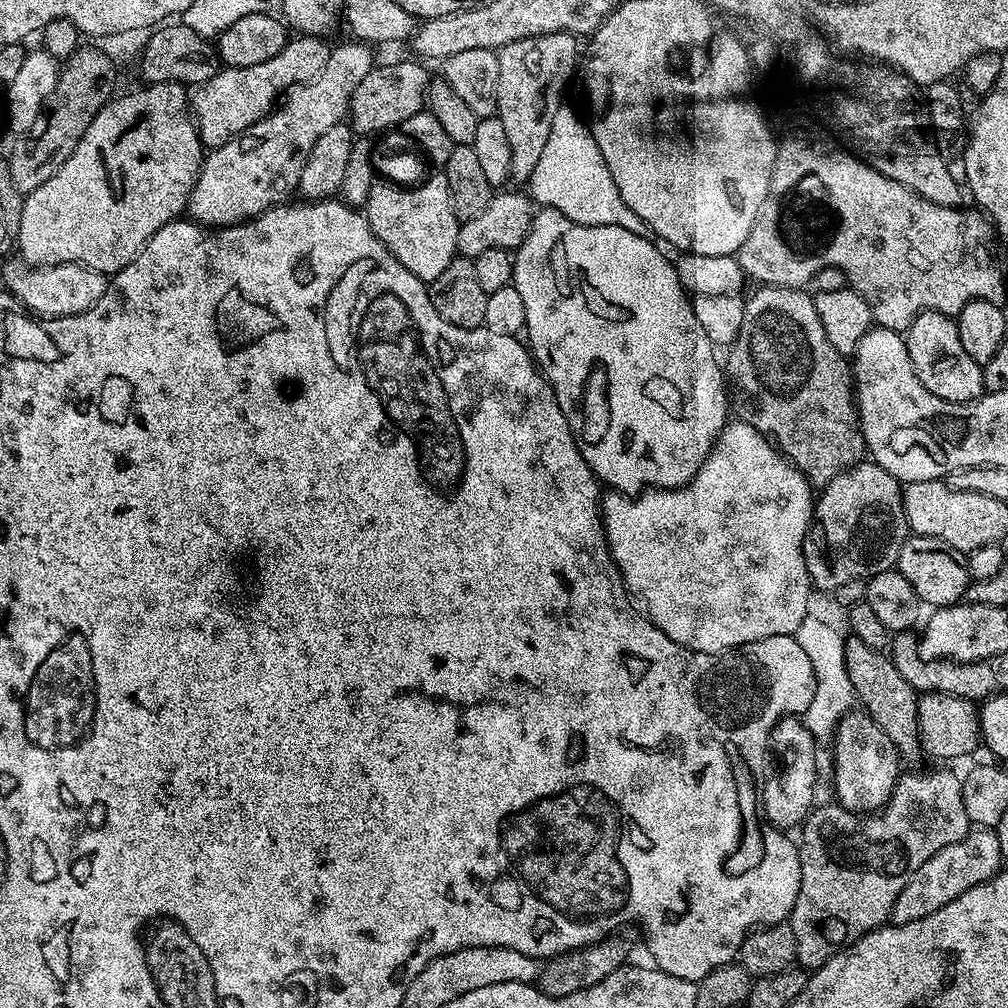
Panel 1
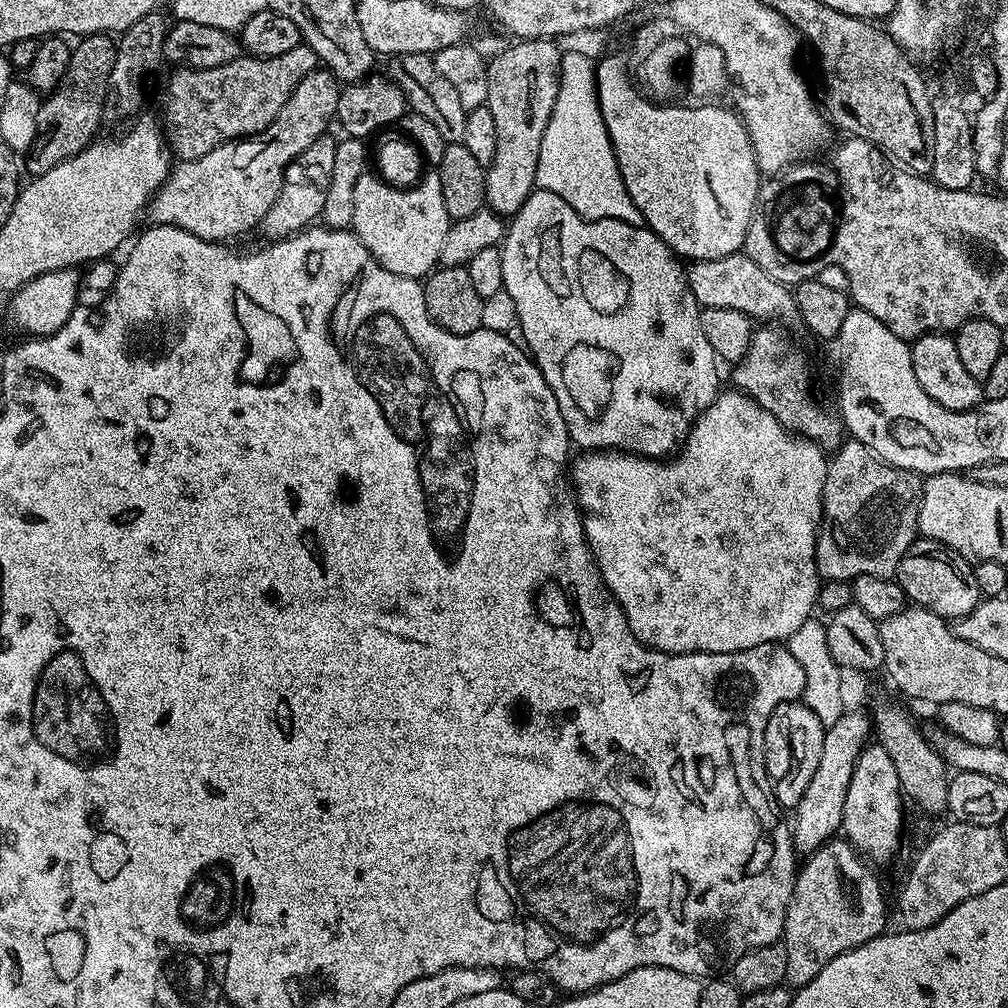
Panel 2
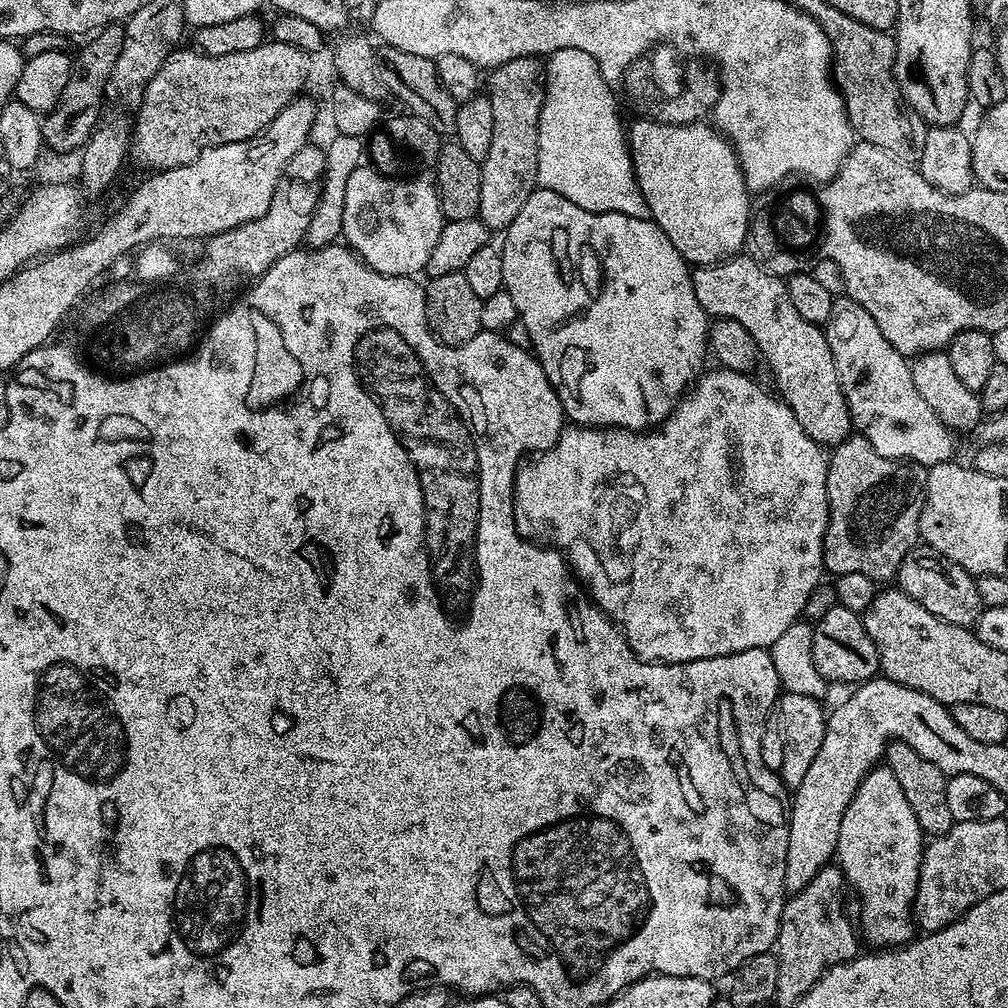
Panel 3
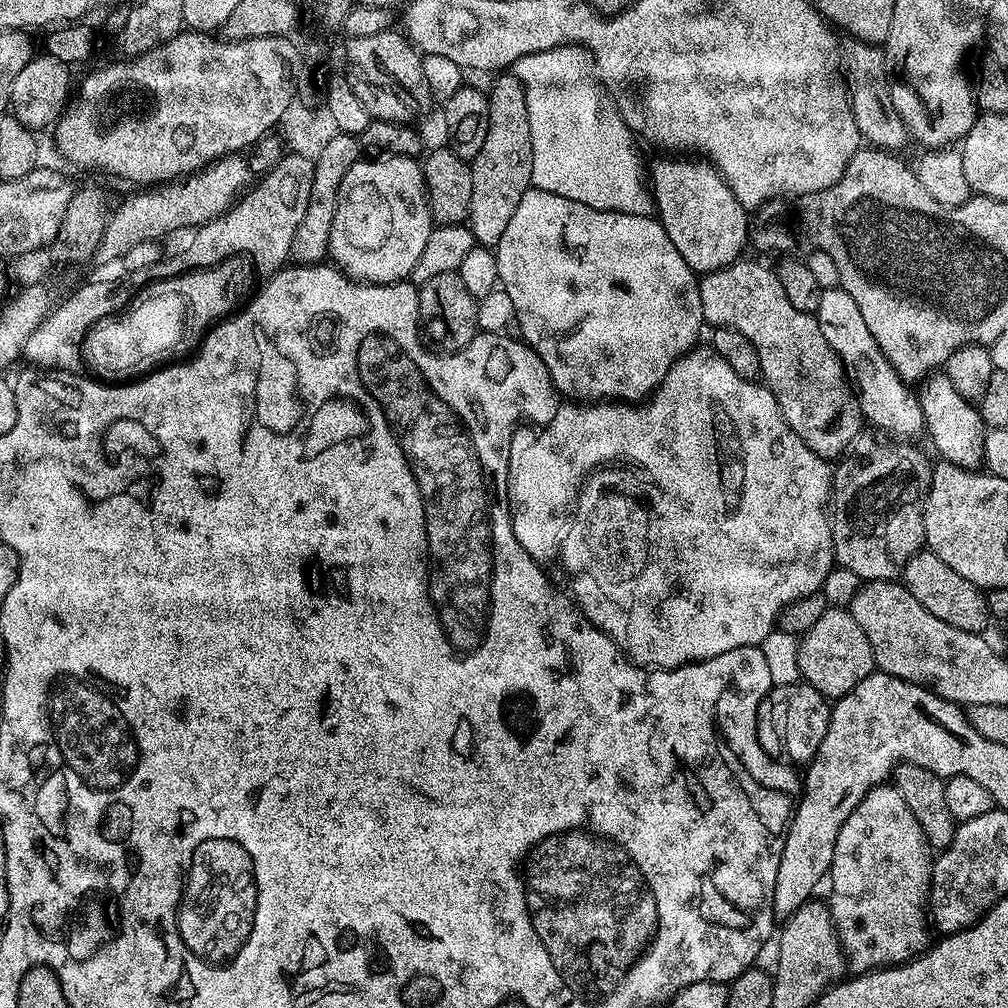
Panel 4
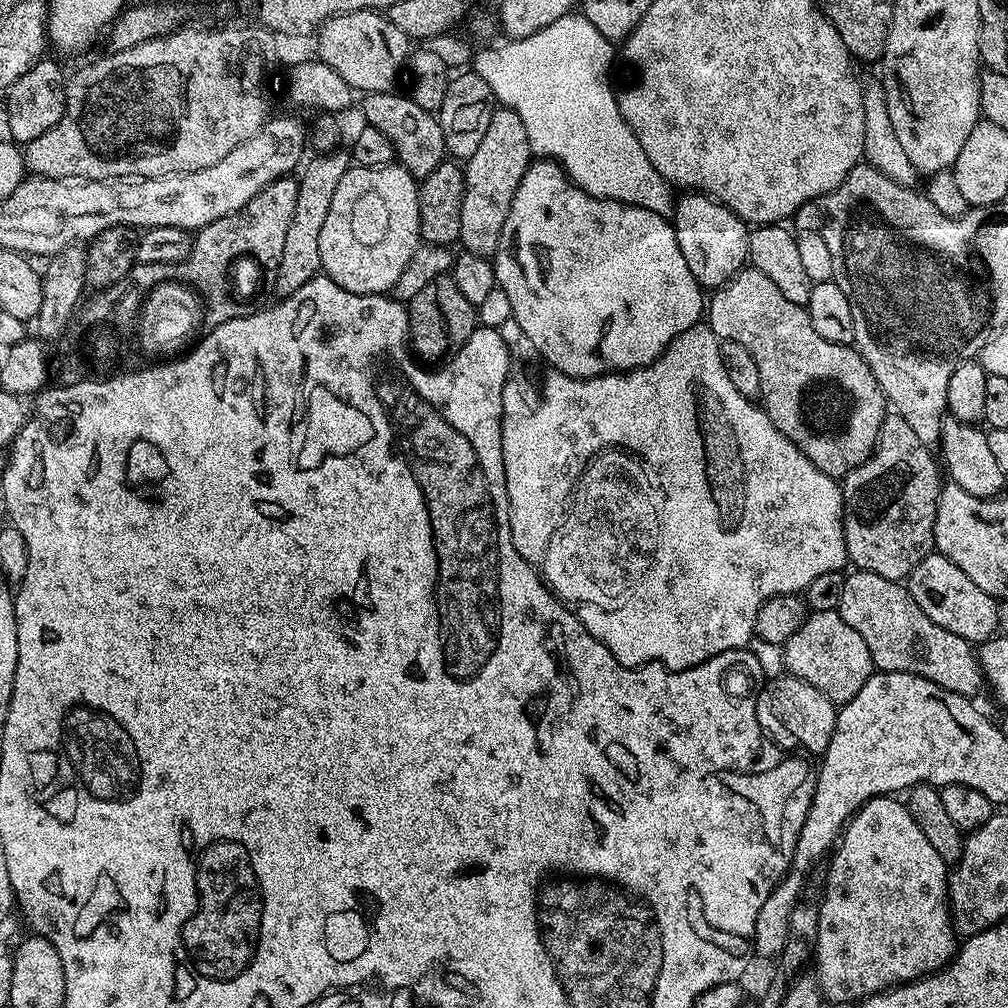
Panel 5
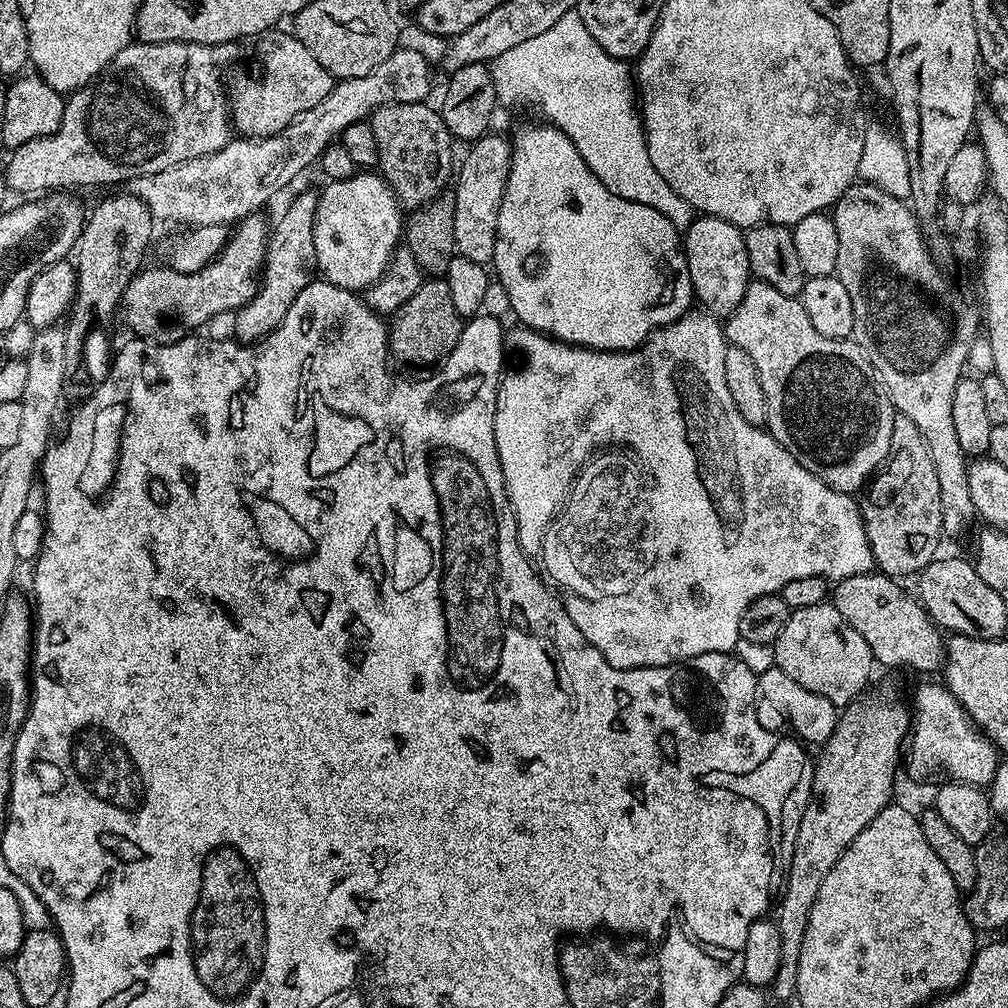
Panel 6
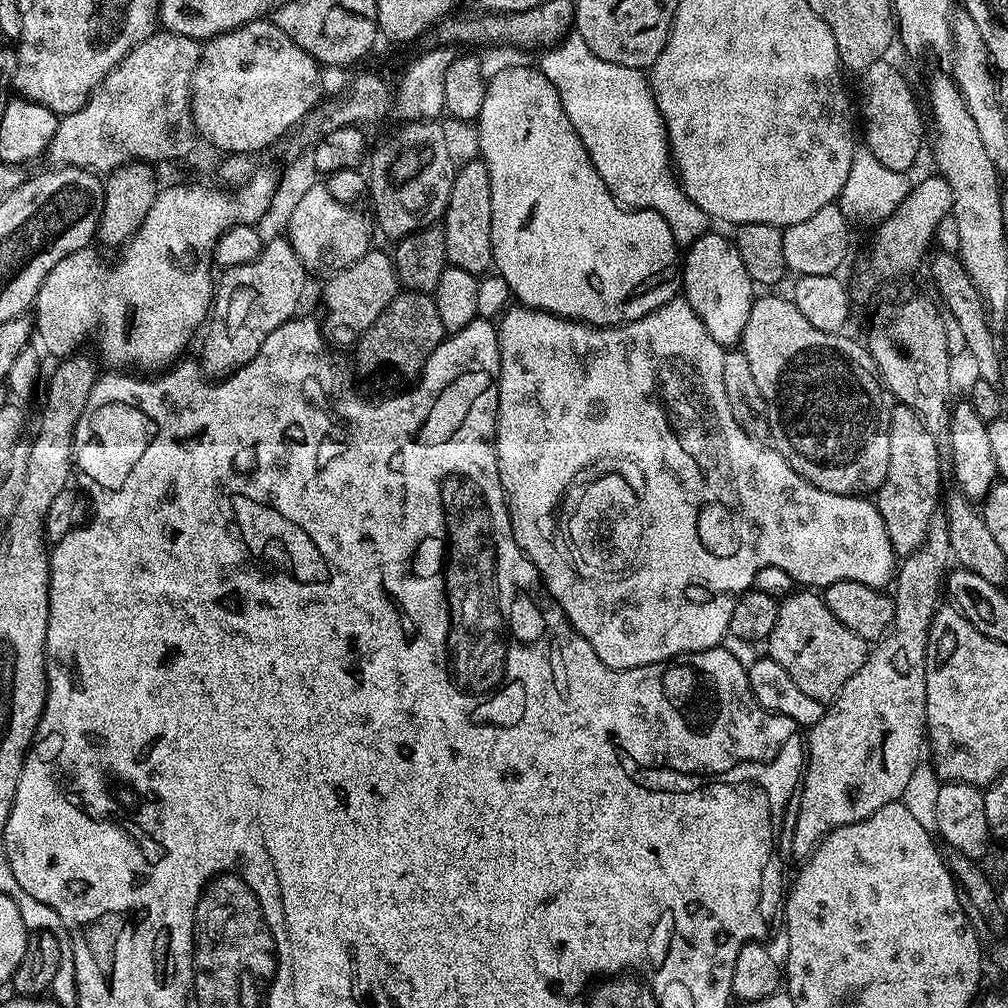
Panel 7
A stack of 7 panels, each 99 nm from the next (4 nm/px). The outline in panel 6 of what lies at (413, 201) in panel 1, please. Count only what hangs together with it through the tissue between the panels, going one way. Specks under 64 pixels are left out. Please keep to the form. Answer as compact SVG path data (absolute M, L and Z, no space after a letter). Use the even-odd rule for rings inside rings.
M360 170L345 180L328 180L324 189L319 189L318 210L314 214L314 254L316 255L316 272L328 283L345 288L347 292L359 293L361 290L367 290L374 281L388 269L388 263L392 260L392 253L396 251L402 240L402 209L399 200L392 192L392 187L386 183L383 176L372 170Z

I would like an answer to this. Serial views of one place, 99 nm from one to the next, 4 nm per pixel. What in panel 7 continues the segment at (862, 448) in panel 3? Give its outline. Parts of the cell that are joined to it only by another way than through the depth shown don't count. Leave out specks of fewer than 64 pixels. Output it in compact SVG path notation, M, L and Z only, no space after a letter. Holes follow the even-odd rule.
M893 403L890 414L890 466L882 486L874 493L886 534L897 557L905 558L924 544L930 518L938 510L940 496L940 448L938 438L926 430L922 418L910 406Z

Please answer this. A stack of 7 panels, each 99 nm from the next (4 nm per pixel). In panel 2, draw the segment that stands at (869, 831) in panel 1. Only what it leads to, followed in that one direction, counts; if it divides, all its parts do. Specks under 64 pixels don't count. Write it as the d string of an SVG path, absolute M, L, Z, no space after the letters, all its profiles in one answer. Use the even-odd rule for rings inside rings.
M844 838L827 840L818 851L811 853L796 873L796 885L786 910L782 943L786 950L786 980L793 989L808 984L838 954L857 948L885 931L884 923L890 916L890 904L884 901L884 888L871 872L873 869L862 859L859 852Z

